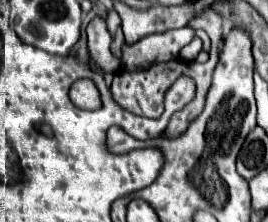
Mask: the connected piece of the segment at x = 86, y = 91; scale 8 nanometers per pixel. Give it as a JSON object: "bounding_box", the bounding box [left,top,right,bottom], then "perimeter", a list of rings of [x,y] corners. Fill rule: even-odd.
{"bounding_box":[69,80,101,108],"perimeter":[[[77,80],[71,86],[69,96],[71,96],[71,102],[79,108],[97,108],[101,104],[95,84],[89,82],[89,80]]]}

